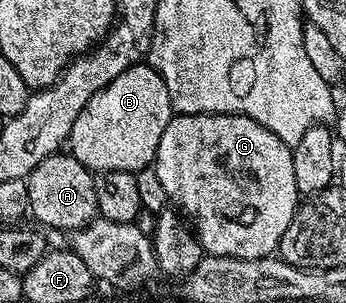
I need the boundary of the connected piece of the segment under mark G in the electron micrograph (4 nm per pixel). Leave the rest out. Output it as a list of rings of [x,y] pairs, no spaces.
[[[240,113],[172,116],[171,125],[165,127],[165,135],[157,143],[153,167],[168,202],[186,214],[204,254],[213,257],[272,256],[301,200],[294,179],[292,146]]]

